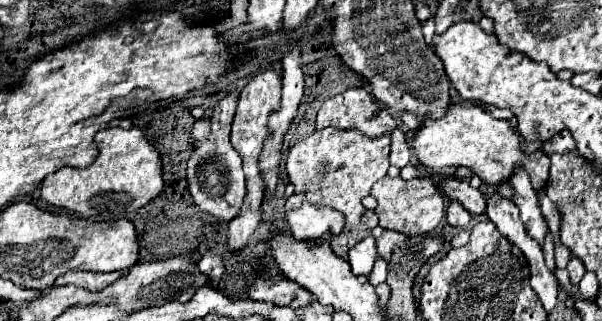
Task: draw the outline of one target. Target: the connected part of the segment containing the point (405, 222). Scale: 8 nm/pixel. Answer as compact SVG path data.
M383 177L371 189L371 195L379 201L375 213L379 217L379 225L383 229L399 231L405 235L425 235L431 233L445 215L445 201L439 187L431 179L411 179L405 181L401 177Z

